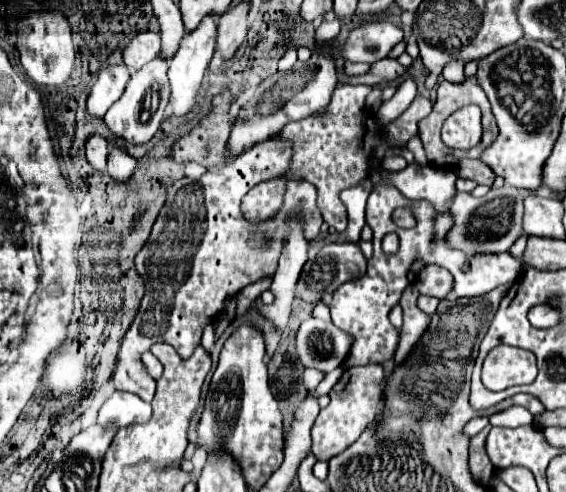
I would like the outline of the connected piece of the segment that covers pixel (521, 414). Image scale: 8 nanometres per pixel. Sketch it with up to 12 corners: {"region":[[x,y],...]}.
{"region":[[524,408],[490,416],[492,426],[530,426],[534,416]]}

